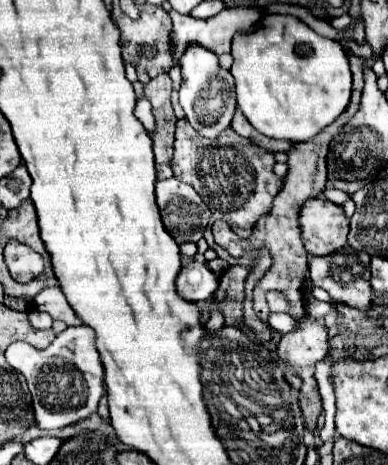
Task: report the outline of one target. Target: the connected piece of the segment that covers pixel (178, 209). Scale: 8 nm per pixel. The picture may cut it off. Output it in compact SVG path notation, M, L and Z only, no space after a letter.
M176 178L160 180L160 182L156 182L156 200L158 200L164 228L166 228L166 232L170 232L174 236L174 240L178 244L198 242L202 238L202 232L210 220L210 210L190 184L182 184Z

